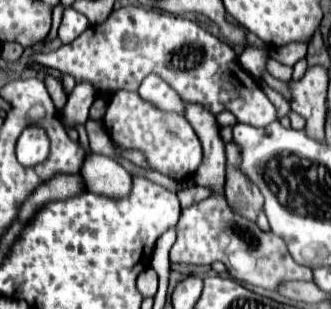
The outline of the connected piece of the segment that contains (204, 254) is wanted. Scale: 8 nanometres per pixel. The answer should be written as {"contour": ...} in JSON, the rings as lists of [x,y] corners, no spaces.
{"contour":[[[213,193],[211,197],[181,211],[181,219],[177,223],[177,241],[171,247],[169,261],[171,265],[211,265],[221,261],[233,279],[271,291],[277,291],[279,285],[287,281],[313,281],[311,269],[293,261],[285,241],[281,241],[271,231],[261,231],[255,221],[237,215],[229,207],[223,193]]]}

